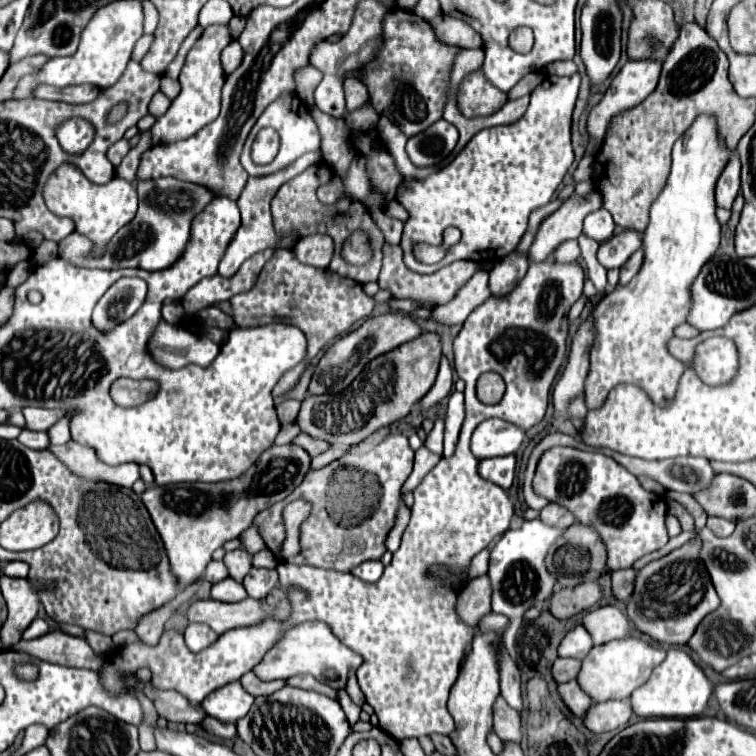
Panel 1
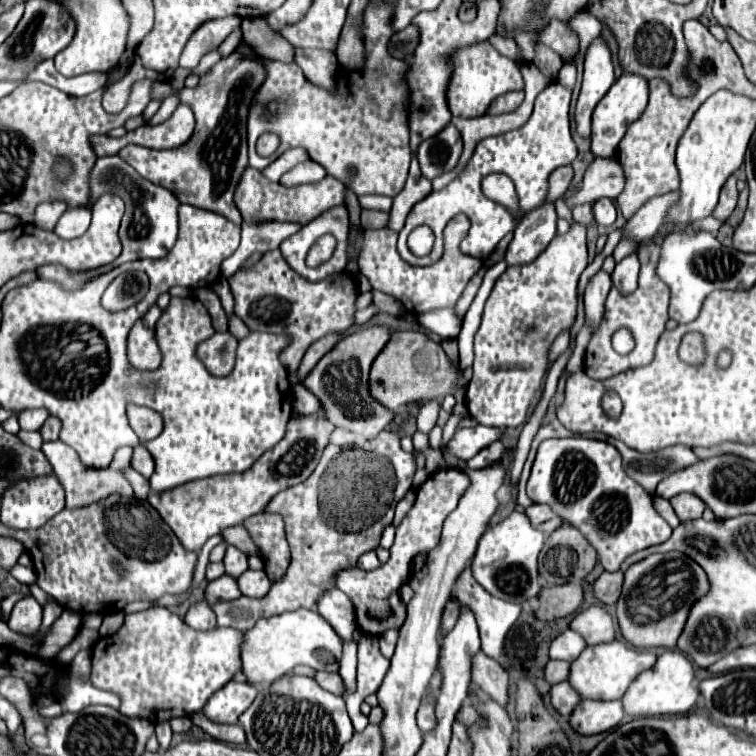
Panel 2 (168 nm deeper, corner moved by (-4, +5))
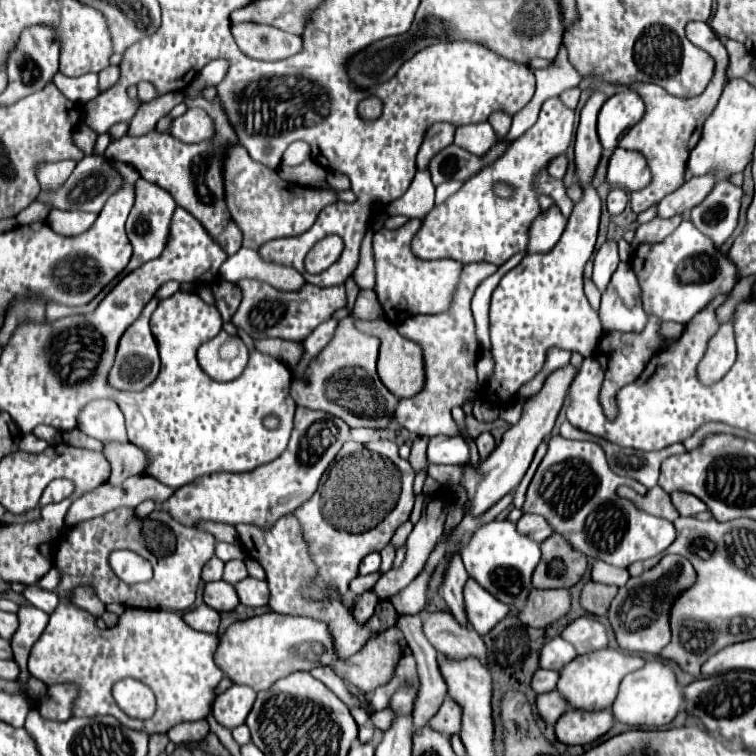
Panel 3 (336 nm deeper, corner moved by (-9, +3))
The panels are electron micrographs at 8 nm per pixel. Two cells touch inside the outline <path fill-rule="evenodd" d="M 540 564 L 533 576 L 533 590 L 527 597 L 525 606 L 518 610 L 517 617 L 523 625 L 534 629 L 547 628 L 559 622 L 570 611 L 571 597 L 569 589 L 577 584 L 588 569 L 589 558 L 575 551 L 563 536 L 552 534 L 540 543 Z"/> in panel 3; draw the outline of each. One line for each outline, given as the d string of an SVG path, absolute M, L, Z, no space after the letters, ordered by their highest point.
M552 534L540 543L540 564L533 576L534 589L569 590L588 569L589 558L575 551L563 536Z
M565 588L534 589L529 593L525 606L517 617L523 625L534 629L547 628L559 622L570 611L570 591Z

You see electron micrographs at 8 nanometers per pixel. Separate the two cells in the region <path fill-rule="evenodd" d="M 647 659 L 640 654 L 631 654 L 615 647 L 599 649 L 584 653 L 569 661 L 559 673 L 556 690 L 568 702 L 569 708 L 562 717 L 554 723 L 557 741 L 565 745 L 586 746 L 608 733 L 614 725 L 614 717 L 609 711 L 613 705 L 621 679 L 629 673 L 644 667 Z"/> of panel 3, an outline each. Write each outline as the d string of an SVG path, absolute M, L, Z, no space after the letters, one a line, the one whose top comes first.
M615 647L599 649L584 653L569 661L559 673L556 690L568 702L570 708L581 709L582 711L602 711L613 705L621 679L629 673L638 671L644 667L647 659L640 654L631 654Z
M567 708L567 712L554 723L557 741L565 745L586 746L608 733L614 725L609 709L582 711Z

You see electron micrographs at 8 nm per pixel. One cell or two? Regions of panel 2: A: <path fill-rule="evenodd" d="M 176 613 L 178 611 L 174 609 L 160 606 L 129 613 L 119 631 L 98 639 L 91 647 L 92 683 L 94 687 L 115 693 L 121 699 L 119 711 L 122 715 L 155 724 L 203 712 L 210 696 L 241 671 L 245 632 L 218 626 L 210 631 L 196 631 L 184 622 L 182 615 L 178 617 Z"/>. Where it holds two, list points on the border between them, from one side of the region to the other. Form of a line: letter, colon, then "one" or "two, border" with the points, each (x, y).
A: one

